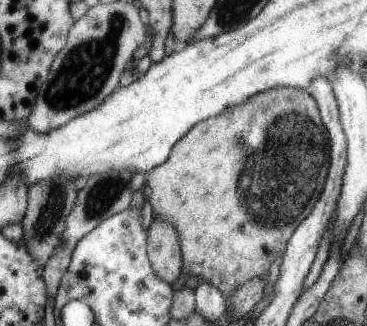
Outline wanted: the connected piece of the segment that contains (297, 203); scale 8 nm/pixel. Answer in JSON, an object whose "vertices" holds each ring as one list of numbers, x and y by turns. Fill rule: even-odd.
{"vertices":[[271,88,263,93,255,94,255,96,256,98,248,98,240,106,230,106,219,116,209,117,197,124,174,147,171,157,163,165,156,166,156,169,148,172,149,180,142,188,145,199,149,200,153,207,153,217,170,221,180,234,184,263,182,272,187,275,185,285,190,290,194,290,200,284,200,280,208,280,222,291,225,298,230,298,242,284,252,280,252,278,262,276,268,282,270,266,276,258,284,254,288,241,294,236,296,228,310,216,316,202,319,202,320,194,323,194,322,186,324,186,324,182,327,182,328,166,331,166,331,137,320,114,319,103,314,100,308,90,300,90,299,88]]}

